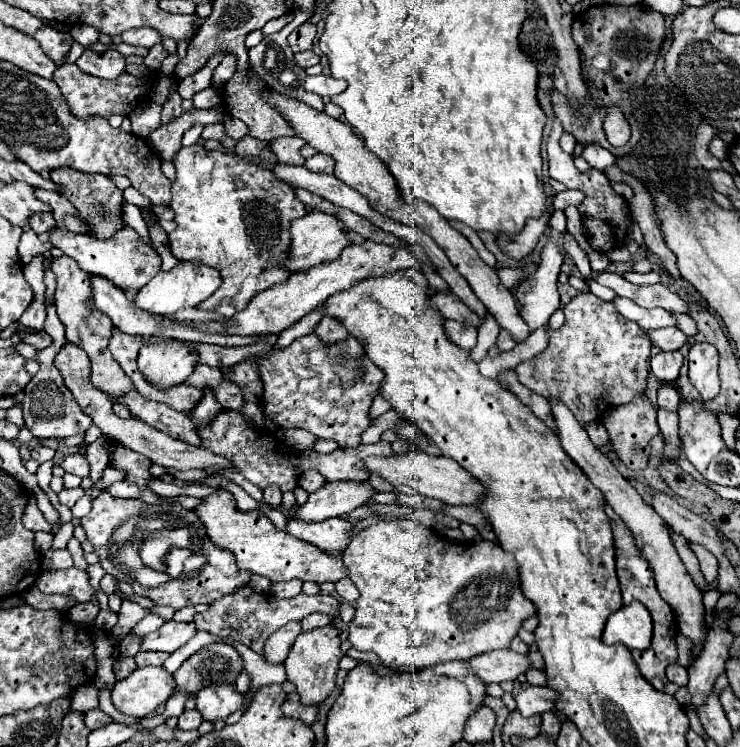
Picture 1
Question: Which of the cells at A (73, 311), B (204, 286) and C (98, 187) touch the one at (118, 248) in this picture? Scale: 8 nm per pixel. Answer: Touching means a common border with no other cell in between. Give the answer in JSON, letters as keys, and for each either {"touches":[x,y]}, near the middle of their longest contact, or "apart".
{"A":{"touches":[77,264]},"B":{"touches":[145,285]},"C":{"touches":[105,238]}}

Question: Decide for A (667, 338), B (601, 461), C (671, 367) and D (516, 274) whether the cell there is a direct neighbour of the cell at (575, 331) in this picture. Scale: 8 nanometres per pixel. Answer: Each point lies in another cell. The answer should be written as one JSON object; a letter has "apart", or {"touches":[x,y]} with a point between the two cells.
{"A":{"touches":[649,338]},"B":{"touches":[571,412]},"C":{"touches":[648,364]},"D":"apart"}

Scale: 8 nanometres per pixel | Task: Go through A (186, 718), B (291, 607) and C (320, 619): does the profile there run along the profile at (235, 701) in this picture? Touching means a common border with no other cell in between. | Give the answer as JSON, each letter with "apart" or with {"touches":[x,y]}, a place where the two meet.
{"A":{"touches":[199,713]},"B":"apart","C":"apart"}

